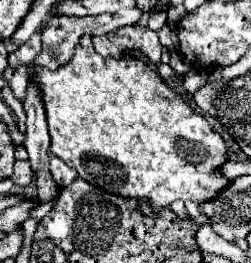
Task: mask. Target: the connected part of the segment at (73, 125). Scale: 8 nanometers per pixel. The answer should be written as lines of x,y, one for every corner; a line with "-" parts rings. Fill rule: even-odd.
83,37
75,47
69,65
63,65
57,73
39,69
35,81
41,85
45,97
51,151
73,167
87,183
119,197
137,199
141,213
147,217
159,217
159,211
169,207
173,201
193,201
201,205
215,199
231,185
231,181
221,175
221,167
229,159
223,137
143,61
131,55
121,59
101,57
91,45
91,37

